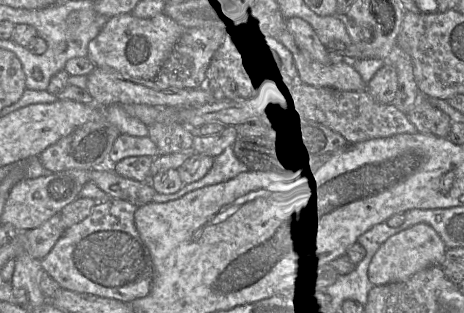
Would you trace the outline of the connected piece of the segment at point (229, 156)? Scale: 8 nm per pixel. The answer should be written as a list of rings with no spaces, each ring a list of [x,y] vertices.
[[[227,147],[221,154],[214,158],[210,170],[203,178],[192,183],[184,184],[180,190],[175,193],[156,193],[152,198],[152,201],[164,203],[175,200],[192,190],[230,180],[246,171],[248,171],[247,166],[235,157],[231,147]]]

